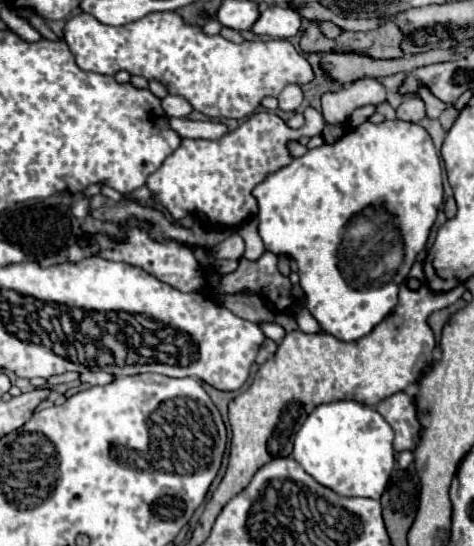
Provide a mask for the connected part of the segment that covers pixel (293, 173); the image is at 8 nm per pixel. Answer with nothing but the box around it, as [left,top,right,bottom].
[254,120,444,342]

